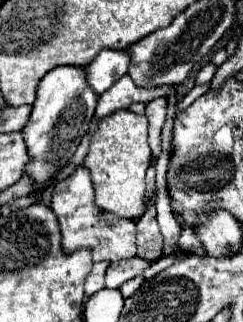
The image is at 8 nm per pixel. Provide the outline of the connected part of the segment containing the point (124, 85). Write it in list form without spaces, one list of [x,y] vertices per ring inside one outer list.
[[[123,76],[119,78],[101,98],[99,98],[99,104],[97,104],[97,110],[95,110],[95,116],[93,116],[93,122],[91,122],[91,128],[95,126],[95,122],[101,118],[101,116],[107,116],[115,110],[121,110],[121,108],[129,108],[129,104],[133,102],[145,102],[149,98],[155,98],[155,96],[163,96],[165,92],[163,90],[145,90],[145,88],[133,88],[133,82],[129,76]]]

